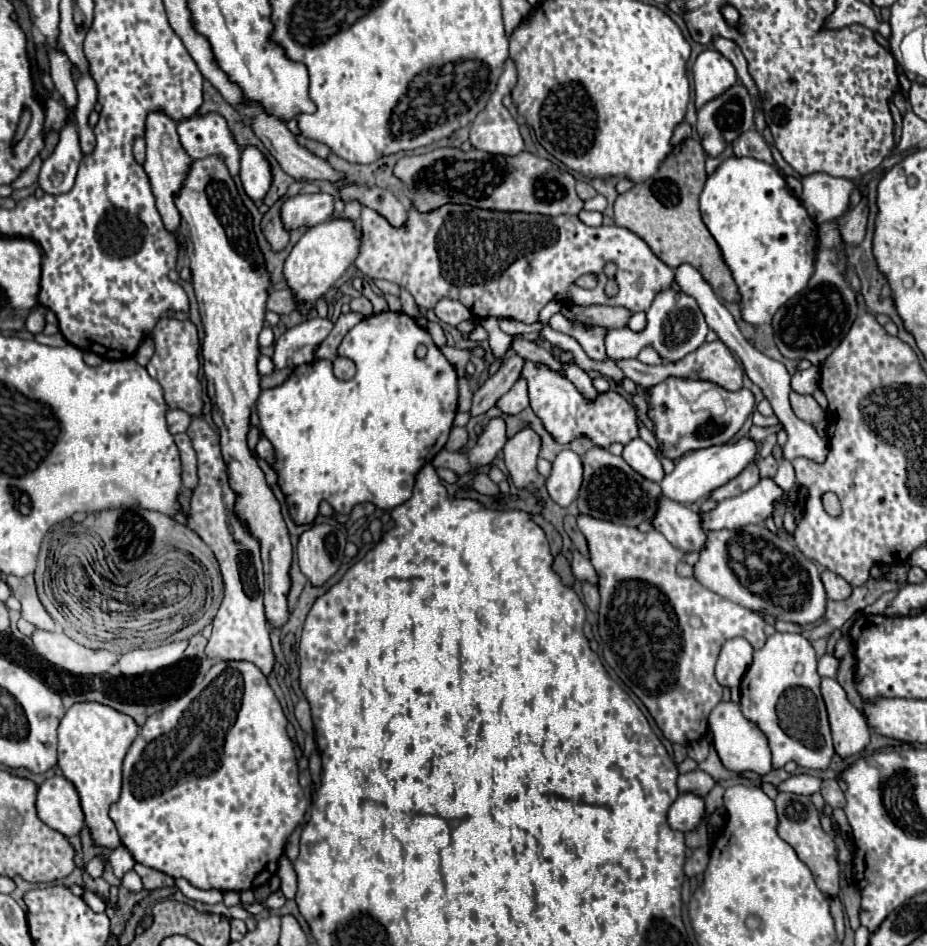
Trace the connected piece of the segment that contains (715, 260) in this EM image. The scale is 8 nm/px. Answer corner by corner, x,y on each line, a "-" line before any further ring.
687,138
661,164
653,178
635,184
625,194
619,194
619,226
639,234
639,238
643,238
651,246
653,254
667,266
677,268
679,264
687,262
705,276
719,298
725,302
739,302
741,298
737,298
737,286
731,278
731,270
727,270
715,238
711,238
711,232
701,220
699,194
705,180
705,150
699,140

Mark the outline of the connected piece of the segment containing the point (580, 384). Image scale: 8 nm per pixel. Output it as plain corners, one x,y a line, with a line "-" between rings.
563,364
563,368
565,368
565,372
567,372
567,378
573,382
573,386
583,394
583,398
587,398
589,402
593,402
599,394
597,394
597,390
593,388
593,384
591,384
591,378
589,378
589,374
587,372
583,372
579,366
575,366
575,364

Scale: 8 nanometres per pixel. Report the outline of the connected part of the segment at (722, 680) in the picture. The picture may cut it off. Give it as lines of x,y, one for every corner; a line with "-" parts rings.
733,638
727,640
721,648
715,676
721,686
737,688
741,682
741,676
749,668
753,660
753,648
745,638

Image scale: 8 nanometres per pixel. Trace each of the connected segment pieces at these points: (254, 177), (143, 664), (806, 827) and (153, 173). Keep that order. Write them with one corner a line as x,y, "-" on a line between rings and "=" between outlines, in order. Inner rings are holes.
245,146
241,152
241,182
251,200
261,200
271,182
271,164
257,146
=
187,640
163,644
163,646
157,646
151,650
127,652
119,660
121,674
137,676
137,674
145,674
145,672
155,672
159,668
167,668
167,666
183,660
185,648
187,648
=
779,792
777,800
777,814
779,814
779,836
797,852
799,860
811,870
815,884
827,896
837,896
839,892
839,860
837,860
837,844
831,834
821,828
819,810
813,806
809,796
=
155,110
147,116
147,122
145,122
145,140
147,140
147,156
145,156
145,162
143,162
143,168
145,168
145,174
149,178
149,184
151,184
151,190
157,198
157,208
159,208
159,214
163,218
163,224
167,230
177,230
179,228
179,222
181,222
181,216
173,204
173,196
179,192
181,188
181,182
185,180
185,174
191,166
191,158
187,156
187,152
183,150
181,142
179,142
179,136
177,136
177,124
173,118
169,118
167,114

